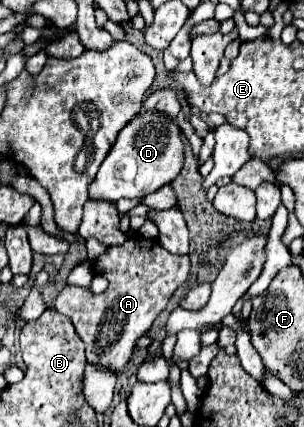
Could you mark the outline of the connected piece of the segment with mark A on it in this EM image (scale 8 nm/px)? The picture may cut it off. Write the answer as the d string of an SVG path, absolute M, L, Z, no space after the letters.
M130 236L120 246L108 246L92 264L94 274L106 278L110 284L102 294L92 294L78 286L66 286L56 298L56 310L68 316L86 344L86 358L92 364L108 366L114 372L122 372L124 364L132 358L134 344L144 336L156 316L166 308L170 296L190 276L190 258L174 256L160 248L154 240Z

